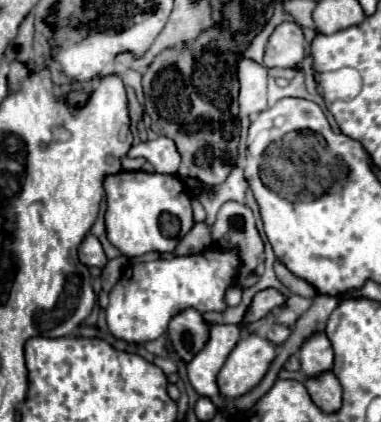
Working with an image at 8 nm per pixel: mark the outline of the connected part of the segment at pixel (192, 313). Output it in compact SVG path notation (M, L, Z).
M185 309L175 315L169 323L169 349L175 353L179 361L185 365L205 347L209 339L211 323L203 319L203 315L195 309Z

